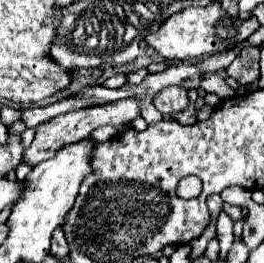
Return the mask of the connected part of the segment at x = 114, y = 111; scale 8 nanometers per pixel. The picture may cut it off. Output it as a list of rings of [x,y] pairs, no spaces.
[[[122,99],[122,101],[114,101],[114,103],[106,103],[106,105],[94,105],[94,107],[86,107],[86,109],[78,109],[78,111],[70,111],[66,115],[60,115],[56,119],[50,119],[48,123],[42,123],[36,129],[36,137],[32,141],[32,145],[24,151],[24,161],[28,165],[38,165],[44,159],[50,159],[56,155],[58,149],[62,149],[64,145],[70,145],[74,141],[82,141],[86,137],[90,137],[90,133],[102,125],[112,125],[112,127],[122,127],[132,123],[136,117],[140,117],[140,107],[138,107],[138,99]]]

